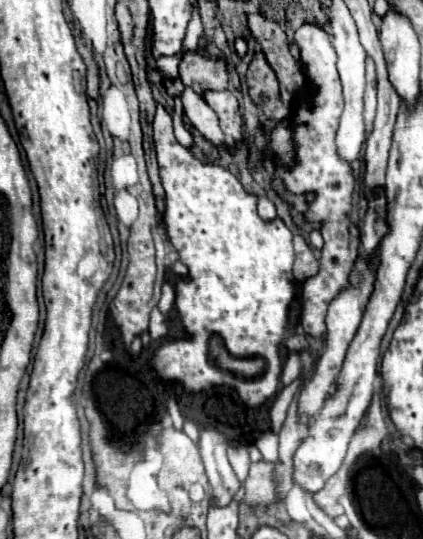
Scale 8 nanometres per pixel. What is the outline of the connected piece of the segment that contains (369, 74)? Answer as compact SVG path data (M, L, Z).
M372 58L366 60L366 92L364 92L364 122L366 134L372 132L372 122L376 116L376 72Z

